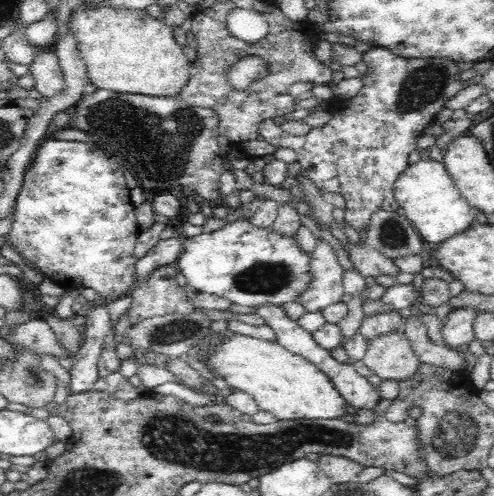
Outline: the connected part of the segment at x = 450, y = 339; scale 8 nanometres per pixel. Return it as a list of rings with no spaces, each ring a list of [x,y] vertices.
[[[462,307],[449,312],[446,322],[443,322],[441,327],[446,347],[458,349],[462,344],[470,344],[475,339],[474,318],[477,312],[470,307]]]

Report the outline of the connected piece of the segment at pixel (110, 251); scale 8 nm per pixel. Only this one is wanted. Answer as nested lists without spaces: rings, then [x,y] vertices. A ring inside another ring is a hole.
[[[50,139],[38,148],[25,170],[11,228],[6,234],[8,244],[26,263],[34,264],[44,277],[64,289],[94,288],[105,300],[118,300],[138,283],[134,279],[137,264],[134,250],[141,230],[130,191],[121,166],[112,162],[98,146],[87,141]]]

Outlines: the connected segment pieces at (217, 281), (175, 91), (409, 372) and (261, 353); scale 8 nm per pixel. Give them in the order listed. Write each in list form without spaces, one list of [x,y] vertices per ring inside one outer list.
[[[239,218],[224,227],[211,232],[201,233],[183,242],[184,251],[178,258],[176,267],[186,277],[187,284],[196,288],[197,292],[208,293],[228,299],[240,306],[264,306],[274,304],[282,307],[286,302],[296,302],[298,296],[312,282],[310,275],[311,254],[306,254],[296,235],[280,235],[278,231],[258,228],[250,219]]]
[[[78,5],[69,17],[69,30],[77,40],[87,75],[98,89],[130,95],[170,99],[178,95],[190,78],[190,62],[176,43],[173,29],[150,16],[145,9]]]
[[[401,330],[378,335],[375,339],[367,341],[367,349],[363,363],[374,371],[378,381],[395,380],[403,383],[419,370],[420,359],[412,350],[412,343],[404,337]]]
[[[234,335],[213,348],[208,363],[226,380],[230,389],[244,392],[277,420],[341,419],[347,400],[336,390],[332,379],[315,364],[286,350],[280,343]]]

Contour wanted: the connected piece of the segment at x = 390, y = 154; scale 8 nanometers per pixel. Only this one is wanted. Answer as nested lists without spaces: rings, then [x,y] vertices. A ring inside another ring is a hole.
[[[371,48],[363,53],[362,63],[366,66],[363,73],[366,75],[366,78],[362,78],[363,87],[360,89],[360,92],[356,94],[354,98],[347,99],[345,108],[336,110],[334,116],[332,116],[332,120],[326,122],[322,128],[311,128],[306,136],[292,136],[282,130],[281,126],[276,125],[272,119],[263,121],[259,127],[259,134],[271,146],[274,146],[276,149],[289,148],[298,153],[298,163],[300,163],[300,166],[302,167],[301,174],[310,179],[310,181],[318,187],[320,192],[342,194],[345,200],[345,220],[348,224],[352,224],[356,230],[362,230],[364,226],[368,226],[371,216],[375,212],[378,212],[379,210],[396,211],[401,207],[394,196],[395,183],[400,177],[400,174],[408,168],[408,158],[411,152],[417,149],[417,139],[423,135],[424,130],[432,124],[436,116],[446,109],[446,102],[448,102],[452,96],[458,94],[458,92],[464,88],[464,84],[466,84],[466,81],[460,78],[461,71],[458,64],[444,58],[404,59],[401,57],[397,58],[397,56],[392,54],[392,51],[388,50],[388,48]]]

